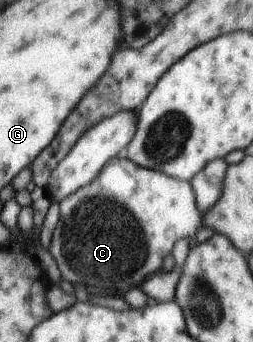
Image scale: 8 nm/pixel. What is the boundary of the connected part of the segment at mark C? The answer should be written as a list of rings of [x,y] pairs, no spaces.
[[[116,156],[103,166],[91,183],[60,201],[59,207],[60,218],[48,251],[57,262],[62,279],[70,281],[75,287],[77,283],[91,287],[105,283],[105,289],[113,289],[117,285],[121,297],[129,289],[139,288],[149,276],[161,271],[163,259],[171,253],[173,245],[197,231],[201,215],[189,181],[137,165],[129,158],[119,159]]]

